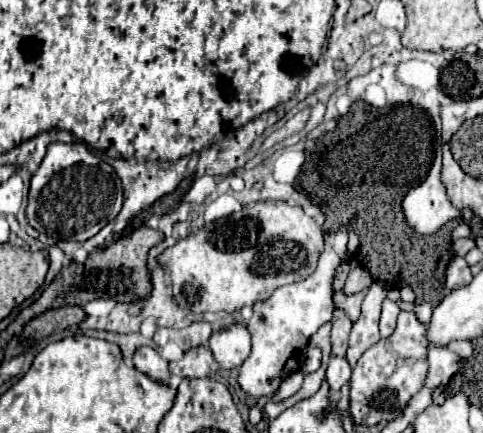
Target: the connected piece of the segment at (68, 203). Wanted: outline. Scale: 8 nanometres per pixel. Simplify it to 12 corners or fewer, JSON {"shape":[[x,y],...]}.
{"shape":[[54,142],[26,216],[52,240],[86,242],[122,208],[112,166]]}

